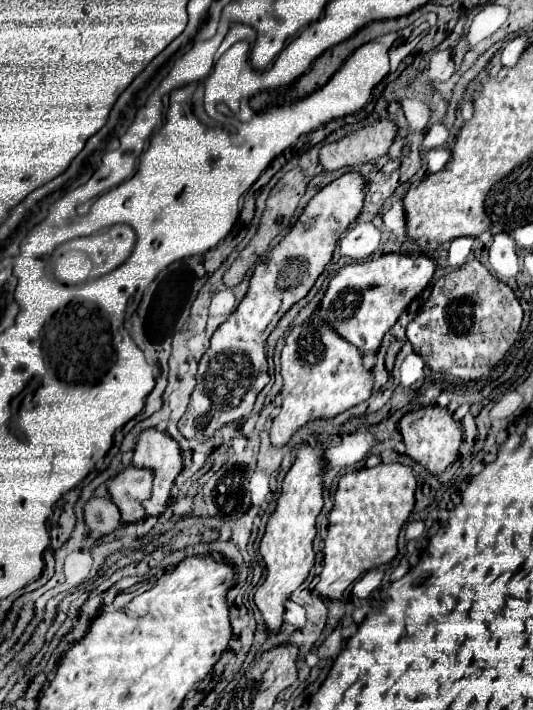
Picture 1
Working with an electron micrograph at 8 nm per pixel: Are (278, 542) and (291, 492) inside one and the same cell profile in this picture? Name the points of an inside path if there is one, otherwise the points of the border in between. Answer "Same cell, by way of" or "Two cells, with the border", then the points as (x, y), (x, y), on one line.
Same cell, by way of (285, 535)

